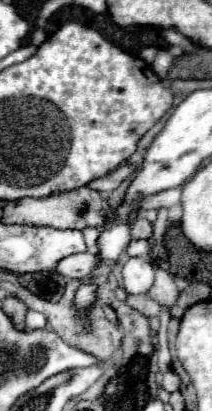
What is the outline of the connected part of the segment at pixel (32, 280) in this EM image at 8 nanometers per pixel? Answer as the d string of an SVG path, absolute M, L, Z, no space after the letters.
M41 271L41 273L25 273L19 277L21 285L33 291L35 295L47 299L47 301L59 301L65 291L67 279L63 275L57 275L55 271Z

